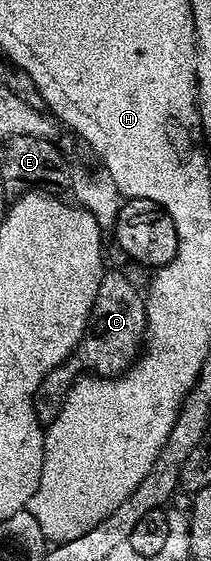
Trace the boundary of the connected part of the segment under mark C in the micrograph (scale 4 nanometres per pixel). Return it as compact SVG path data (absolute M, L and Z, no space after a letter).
M105 272L102 283L98 287L98 295L94 299L92 316L88 319L88 327L84 330L84 338L76 344L76 352L68 360L62 362L54 371L50 371L42 379L38 391L34 395L36 418L42 423L53 421L62 411L64 398L68 396L68 388L81 375L97 377L119 377L125 369L129 369L142 349L144 339L144 303L145 298L132 286L132 281L124 273Z

